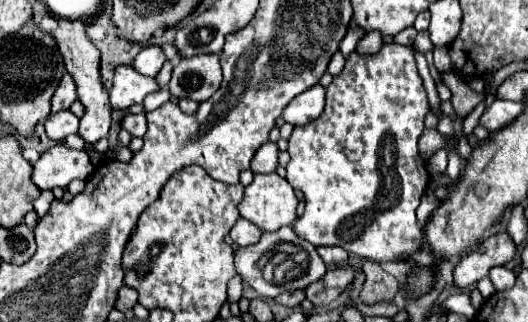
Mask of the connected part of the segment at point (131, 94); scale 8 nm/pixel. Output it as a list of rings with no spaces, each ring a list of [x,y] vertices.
[[[121,66],[115,72],[113,86],[109,90],[111,108],[129,108],[131,104],[143,104],[145,96],[159,90],[155,78],[141,76],[133,66]]]

